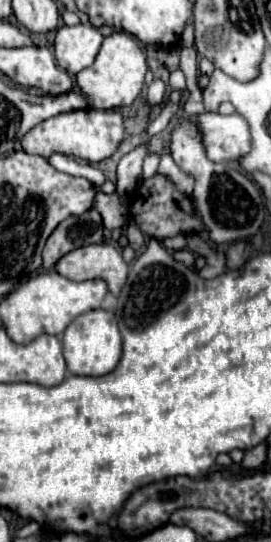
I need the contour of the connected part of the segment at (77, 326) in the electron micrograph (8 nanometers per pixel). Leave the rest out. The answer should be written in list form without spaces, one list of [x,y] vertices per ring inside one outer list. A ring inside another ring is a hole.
[[[93,309],[79,315],[63,335],[63,355],[67,361],[67,371],[71,375],[107,375],[121,359],[121,333],[113,313],[105,309]]]

